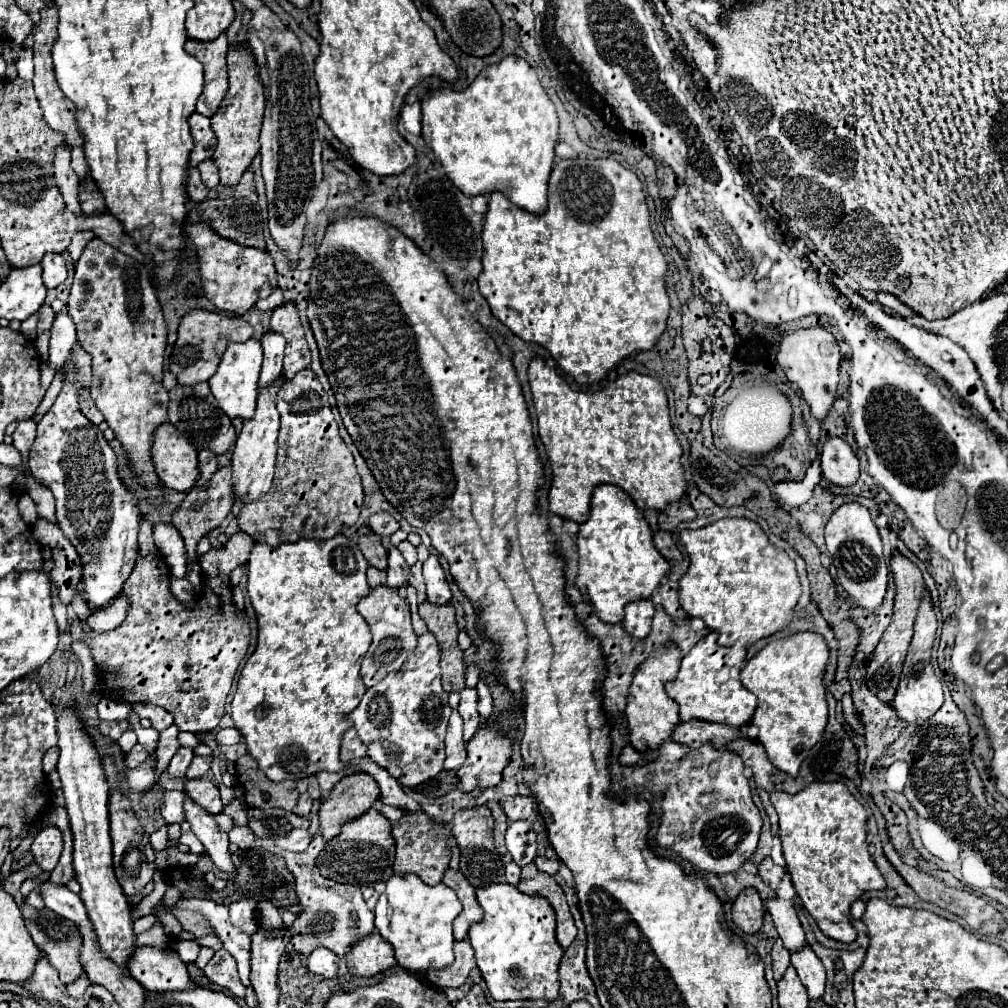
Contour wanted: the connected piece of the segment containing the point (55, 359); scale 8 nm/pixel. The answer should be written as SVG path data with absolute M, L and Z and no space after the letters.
M64 306L56 316L54 316L54 324L50 328L50 358L48 362L54 368L62 368L62 364L66 362L66 356L70 354L72 346L76 344L76 328L72 318L68 318L68 308Z

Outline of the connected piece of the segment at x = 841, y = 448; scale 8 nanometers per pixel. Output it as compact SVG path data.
M838 436L826 440L820 454L820 466L824 478L836 486L852 486L860 476L858 458L854 450L848 446L846 440Z

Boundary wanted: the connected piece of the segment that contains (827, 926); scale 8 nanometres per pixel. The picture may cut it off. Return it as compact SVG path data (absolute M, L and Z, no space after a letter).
M812 782L798 794L772 792L770 800L780 816L780 840L786 866L792 878L792 884L802 900L802 906L816 920L818 928L838 942L850 944L856 940L856 930L850 922L850 906L868 890L884 890L886 880L874 864L868 844L866 844L866 810L864 806L848 792L842 782Z

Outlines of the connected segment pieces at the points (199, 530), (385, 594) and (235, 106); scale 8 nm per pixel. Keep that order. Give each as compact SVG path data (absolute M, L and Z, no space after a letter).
M222 466L208 482L206 482L206 492L208 492L208 502L204 508L186 508L186 504L182 502L182 506L174 512L172 516L172 524L174 528L182 534L184 538L184 545L187 556L187 564L191 567L190 572L186 575L186 578L193 585L196 593L200 594L203 590L203 578L201 574L200 565L193 561L196 556L196 544L202 536L210 534L212 530L216 530L222 520L228 516L228 512L232 510L232 504L234 504L234 498L232 498L232 468L230 466Z
M378 586L372 590L360 604L358 604L360 616L370 626L370 632L374 636L372 646L362 662L362 678L368 688L376 686L380 678L388 676L390 672L396 672L406 662L408 654L416 648L416 634L410 624L410 606L398 596L398 590L390 590L388 586Z
M230 50L228 52L228 78L230 88L226 98L222 100L222 108L210 118L212 130L218 138L218 146L214 150L214 162L220 168L220 184L236 186L242 174L250 168L254 156L260 152L260 126L264 116L264 88L258 76L258 66L250 50Z

